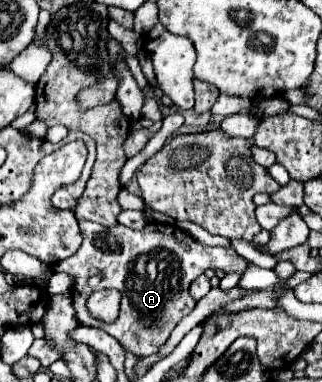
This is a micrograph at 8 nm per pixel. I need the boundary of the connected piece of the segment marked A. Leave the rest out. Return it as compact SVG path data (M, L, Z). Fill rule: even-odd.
M83 218L77 222L83 232L81 248L71 258L53 266L55 272L67 272L73 278L75 320L81 326L103 328L137 358L157 354L159 348L169 340L169 334L177 322L195 308L197 302L189 296L193 278L201 276L208 269L243 276L249 266L249 262L233 248L205 246L173 224L155 222L147 224L143 230L131 230L123 224L107 228ZM101 288L117 288L123 296L121 314L113 324L97 322L85 308L87 296Z

